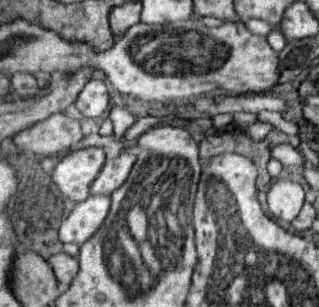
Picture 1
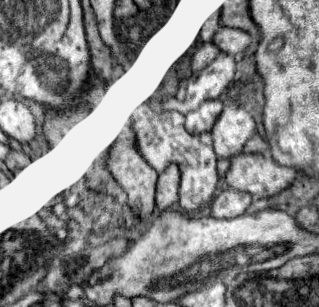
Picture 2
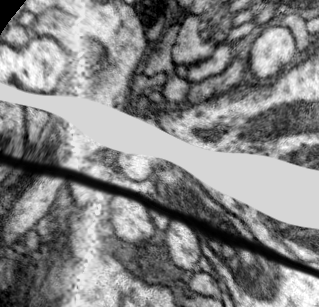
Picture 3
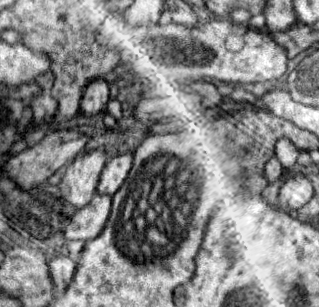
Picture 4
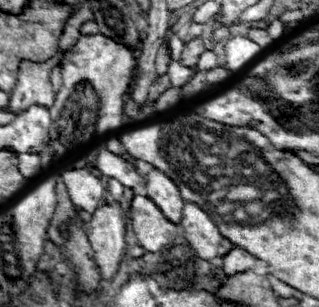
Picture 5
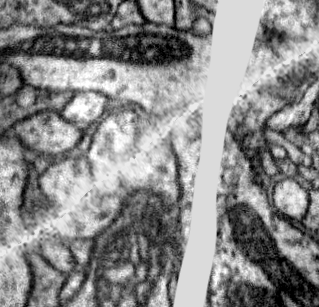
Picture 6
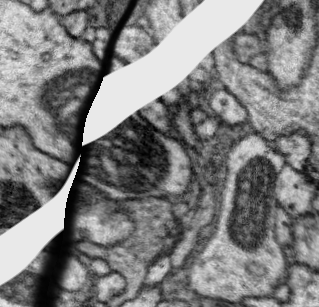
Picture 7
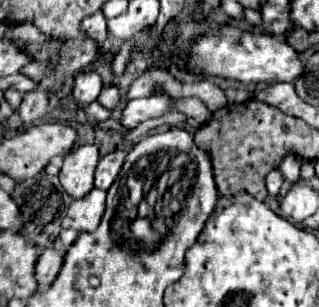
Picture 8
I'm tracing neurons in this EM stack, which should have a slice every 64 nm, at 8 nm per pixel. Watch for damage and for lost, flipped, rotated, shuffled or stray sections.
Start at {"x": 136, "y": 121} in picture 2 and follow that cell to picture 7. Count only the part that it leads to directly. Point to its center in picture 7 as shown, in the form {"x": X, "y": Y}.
{"x": 203, "y": 132}

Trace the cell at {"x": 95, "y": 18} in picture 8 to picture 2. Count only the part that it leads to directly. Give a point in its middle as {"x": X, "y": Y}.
{"x": 208, "y": 299}

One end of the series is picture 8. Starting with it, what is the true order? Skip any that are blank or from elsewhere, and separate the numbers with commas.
8, 4, 7, 1, 5, 3, 6, 2

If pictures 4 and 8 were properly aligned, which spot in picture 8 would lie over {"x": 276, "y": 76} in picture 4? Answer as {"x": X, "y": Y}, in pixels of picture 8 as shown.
{"x": 285, "y": 78}

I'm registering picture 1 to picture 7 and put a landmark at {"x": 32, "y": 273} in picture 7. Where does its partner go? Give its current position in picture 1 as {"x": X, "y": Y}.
{"x": 287, "y": 306}

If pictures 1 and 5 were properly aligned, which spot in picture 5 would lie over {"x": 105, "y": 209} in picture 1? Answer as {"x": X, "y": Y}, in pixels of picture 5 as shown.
{"x": 191, "y": 211}

